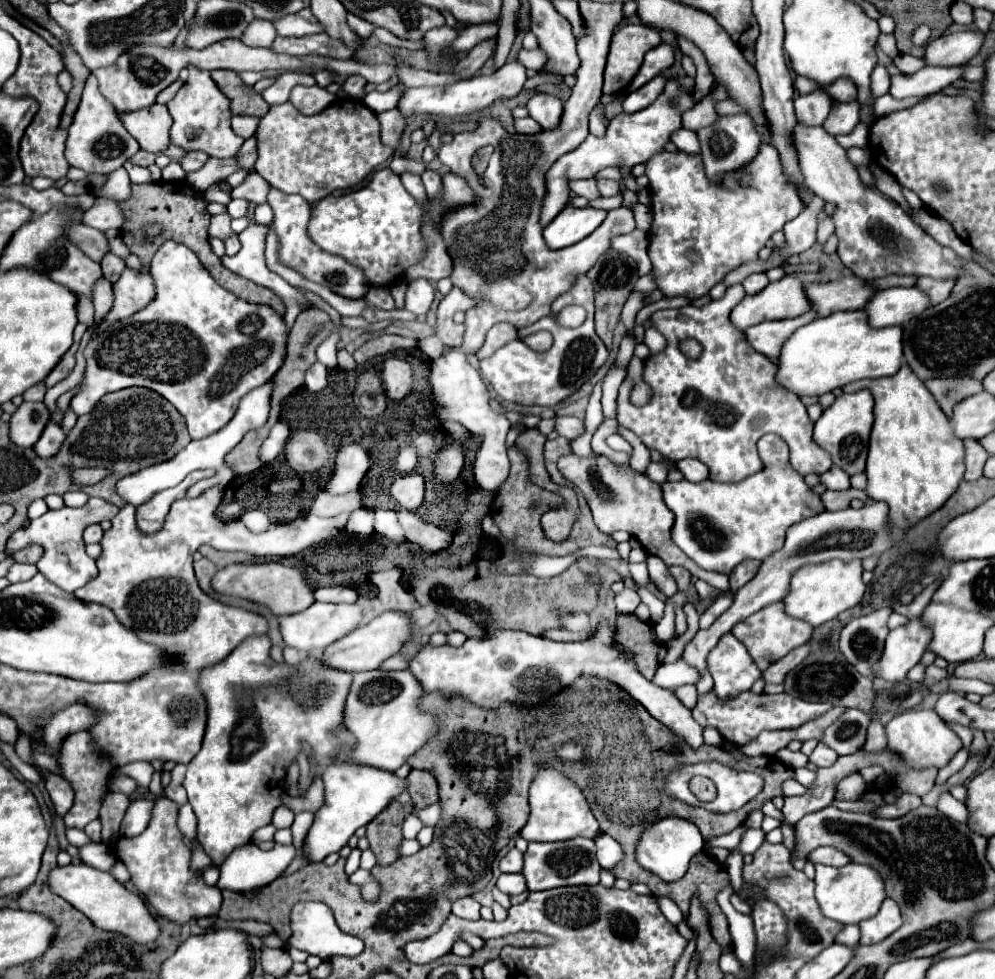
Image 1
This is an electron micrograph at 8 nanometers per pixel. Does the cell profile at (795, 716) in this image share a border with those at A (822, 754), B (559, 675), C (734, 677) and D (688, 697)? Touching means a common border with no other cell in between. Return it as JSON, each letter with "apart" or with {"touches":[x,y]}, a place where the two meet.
{"A":"apart","B":{"touches":[695,719]},"C":{"touches":[730,697]},"D":{"touches":[695,702]}}

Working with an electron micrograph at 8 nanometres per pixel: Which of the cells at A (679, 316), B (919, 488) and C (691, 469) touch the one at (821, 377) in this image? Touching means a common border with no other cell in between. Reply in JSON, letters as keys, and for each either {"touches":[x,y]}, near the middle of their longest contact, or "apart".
{"A":{"touches":[782,385]},"B":{"touches":[873,378]},"C":"apart"}

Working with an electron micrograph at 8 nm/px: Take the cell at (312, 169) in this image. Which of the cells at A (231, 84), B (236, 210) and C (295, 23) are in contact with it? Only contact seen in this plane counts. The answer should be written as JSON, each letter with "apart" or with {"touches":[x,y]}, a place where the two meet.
{"A":{"touches":[266,113]},"B":"apart","C":"apart"}

